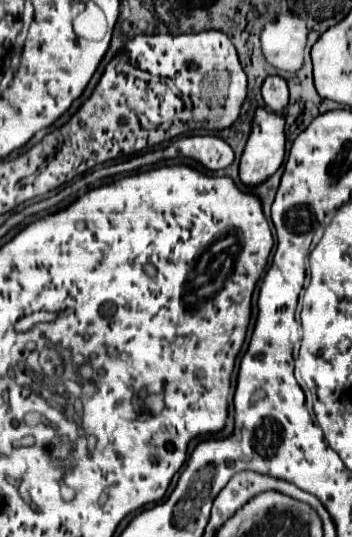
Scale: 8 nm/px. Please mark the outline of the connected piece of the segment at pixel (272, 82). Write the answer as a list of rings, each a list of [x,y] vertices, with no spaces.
[[[268,76],[262,84],[262,98],[274,112],[282,112],[288,104],[288,86],[280,76]]]

